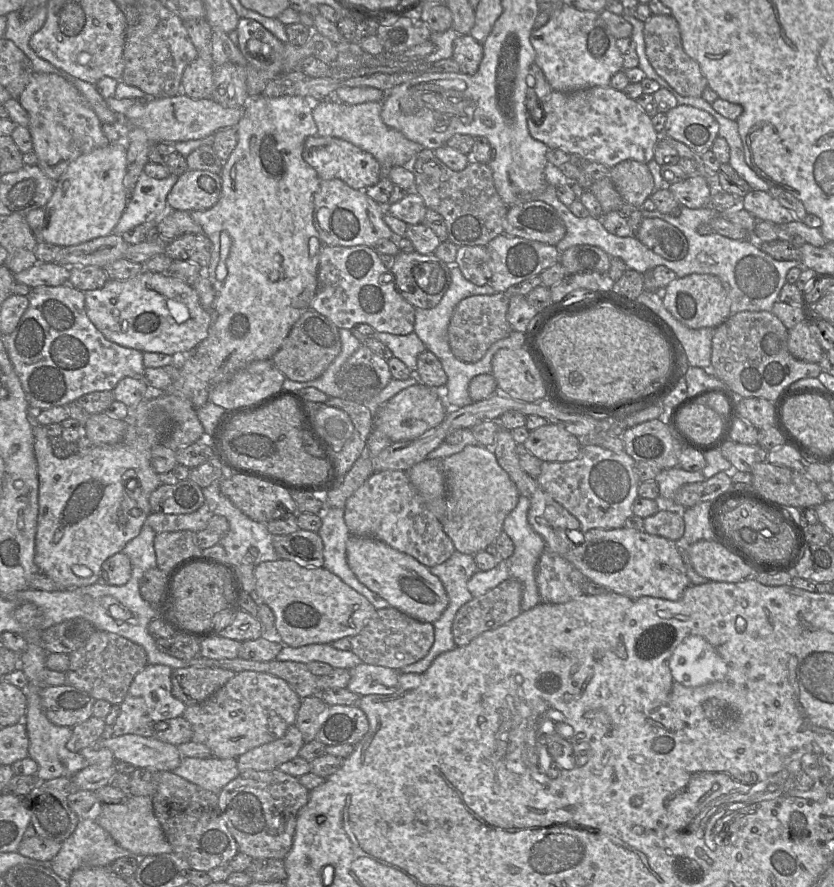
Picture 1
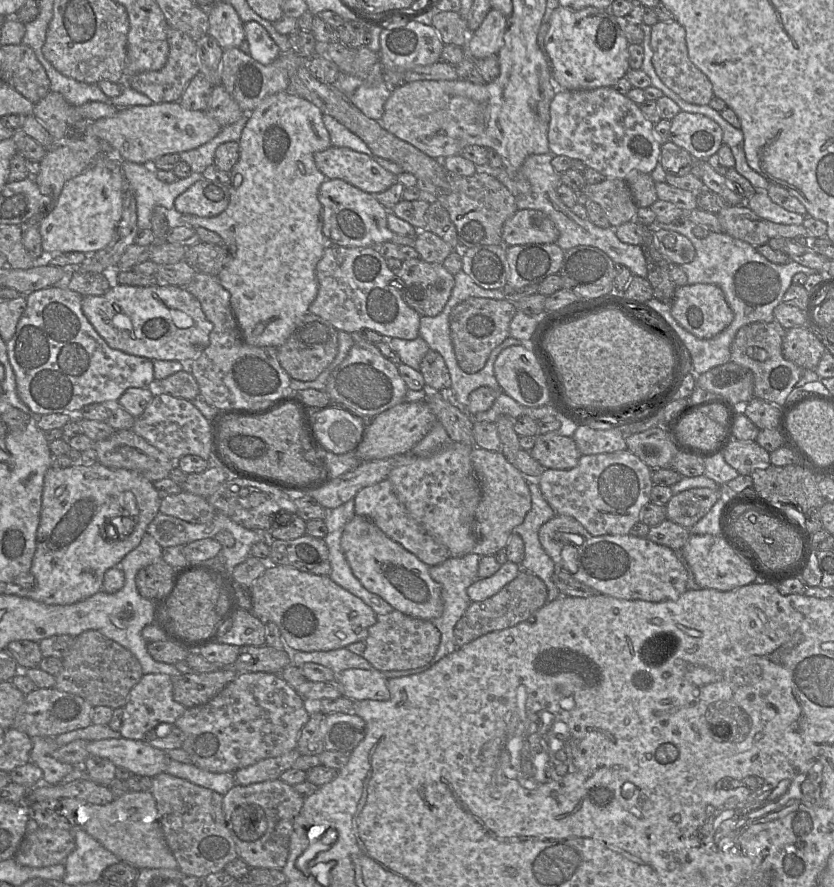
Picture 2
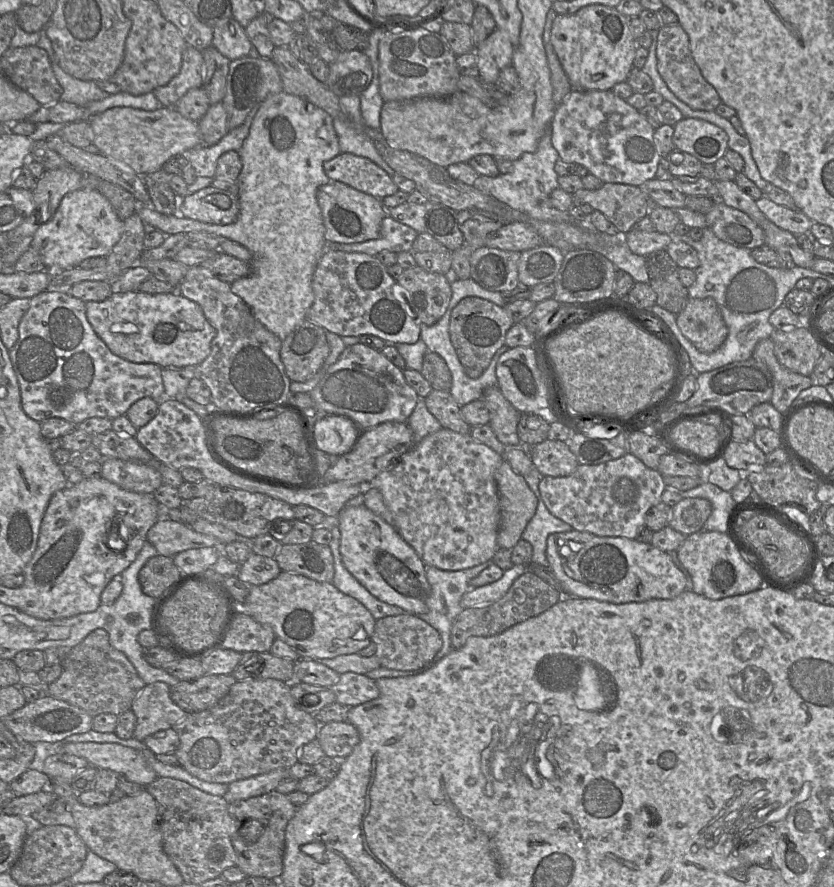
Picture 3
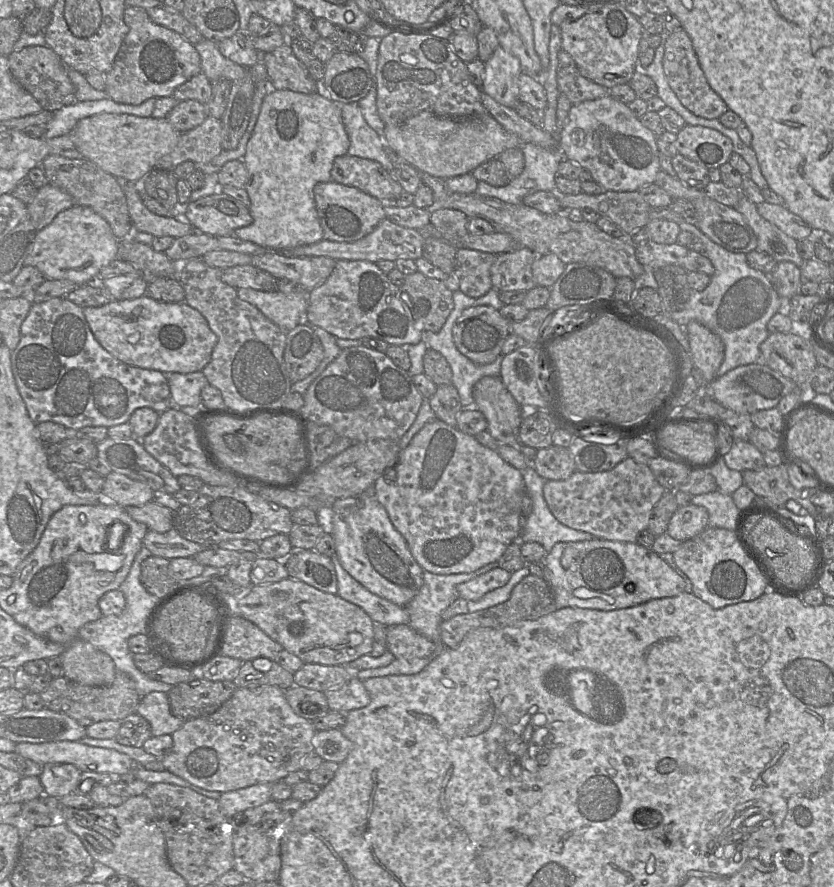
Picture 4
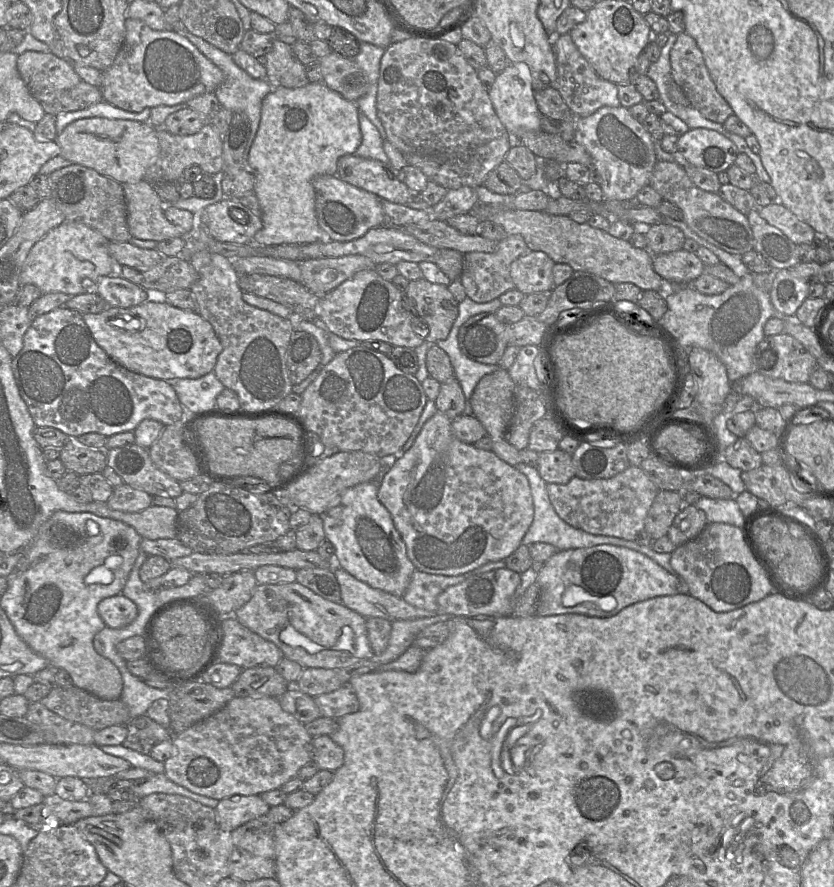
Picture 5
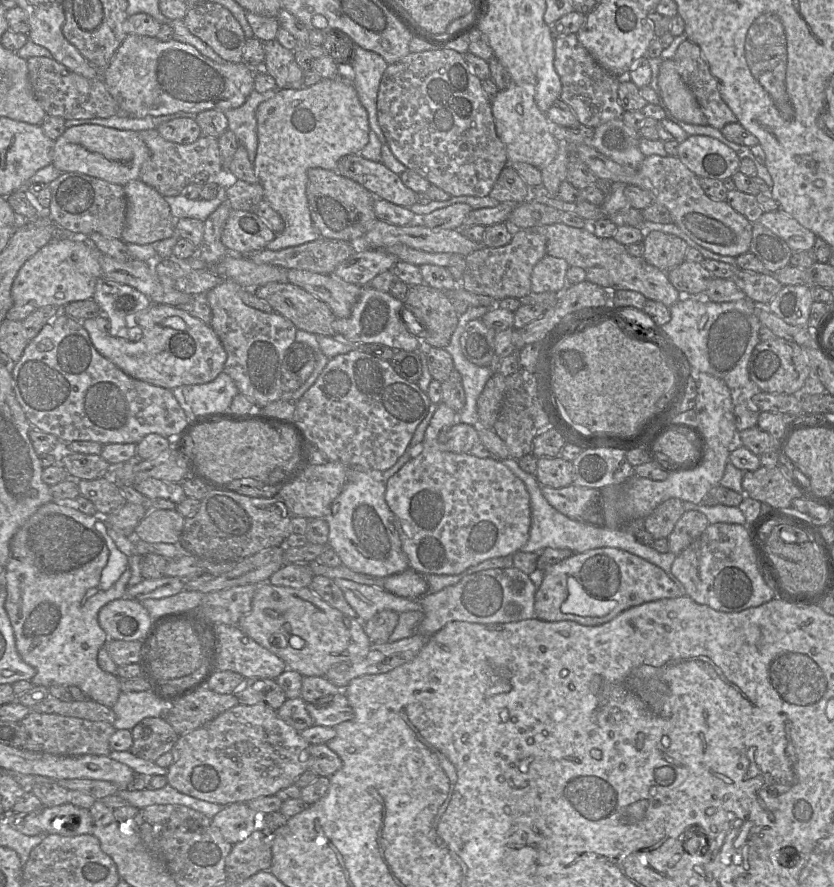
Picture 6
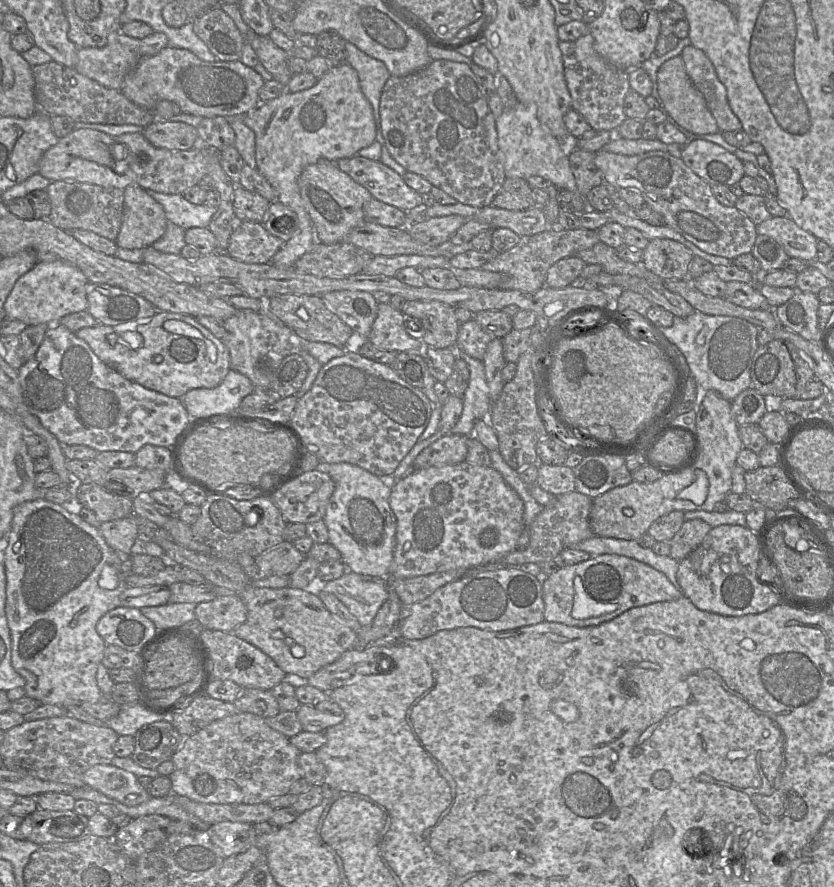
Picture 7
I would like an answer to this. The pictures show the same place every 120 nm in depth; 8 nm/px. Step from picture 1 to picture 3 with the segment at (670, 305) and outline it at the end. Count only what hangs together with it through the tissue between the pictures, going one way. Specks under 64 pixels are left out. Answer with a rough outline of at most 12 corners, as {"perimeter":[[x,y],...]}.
{"perimeter":[[711,297],[689,298],[676,322],[703,353],[728,327]]}

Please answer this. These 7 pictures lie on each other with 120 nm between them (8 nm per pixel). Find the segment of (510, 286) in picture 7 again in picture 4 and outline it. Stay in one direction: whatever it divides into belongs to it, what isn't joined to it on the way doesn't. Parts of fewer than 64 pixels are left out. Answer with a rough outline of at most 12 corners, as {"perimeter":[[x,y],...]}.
{"perimeter":[[458,249],[453,273],[466,296],[492,289],[497,255]]}

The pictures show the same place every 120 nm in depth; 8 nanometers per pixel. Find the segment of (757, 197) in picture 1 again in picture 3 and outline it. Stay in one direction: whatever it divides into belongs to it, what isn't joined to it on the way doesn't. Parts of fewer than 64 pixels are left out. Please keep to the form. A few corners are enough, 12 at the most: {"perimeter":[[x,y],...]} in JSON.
{"perimeter":[[761,197],[759,210],[776,226],[793,235],[808,234],[812,221]]}

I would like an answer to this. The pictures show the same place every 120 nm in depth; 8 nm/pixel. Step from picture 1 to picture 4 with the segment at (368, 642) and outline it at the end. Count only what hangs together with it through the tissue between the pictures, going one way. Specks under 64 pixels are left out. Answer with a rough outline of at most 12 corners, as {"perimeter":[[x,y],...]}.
{"perimeter":[[409,624],[387,627],[395,659],[430,655],[435,645]]}

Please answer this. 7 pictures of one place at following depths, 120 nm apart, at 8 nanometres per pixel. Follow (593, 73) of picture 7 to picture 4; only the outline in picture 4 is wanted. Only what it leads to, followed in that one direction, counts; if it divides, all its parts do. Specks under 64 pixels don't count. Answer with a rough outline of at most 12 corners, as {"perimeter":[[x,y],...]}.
{"perimeter":[[558,53],[558,89],[573,105],[609,95]]}

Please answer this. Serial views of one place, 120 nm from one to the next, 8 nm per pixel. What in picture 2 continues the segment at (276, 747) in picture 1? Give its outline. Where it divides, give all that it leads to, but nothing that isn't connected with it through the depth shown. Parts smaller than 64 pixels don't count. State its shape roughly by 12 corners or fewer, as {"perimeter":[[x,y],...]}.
{"perimeter":[[295,748],[234,772],[245,786],[279,779],[295,768]]}

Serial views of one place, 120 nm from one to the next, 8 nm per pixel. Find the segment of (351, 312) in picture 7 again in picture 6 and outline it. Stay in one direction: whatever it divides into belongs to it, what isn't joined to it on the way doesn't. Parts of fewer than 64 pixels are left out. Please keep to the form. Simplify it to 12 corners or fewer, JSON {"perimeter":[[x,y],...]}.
{"perimeter":[[288,269],[287,279],[350,316],[362,286],[334,274]]}

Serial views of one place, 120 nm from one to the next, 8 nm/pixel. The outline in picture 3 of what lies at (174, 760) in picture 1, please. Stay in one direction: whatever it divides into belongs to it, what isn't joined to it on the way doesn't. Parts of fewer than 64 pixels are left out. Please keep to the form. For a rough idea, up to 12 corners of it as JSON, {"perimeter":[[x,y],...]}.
{"perimeter":[[65,743],[84,758],[143,787],[158,778],[141,751],[117,743]]}

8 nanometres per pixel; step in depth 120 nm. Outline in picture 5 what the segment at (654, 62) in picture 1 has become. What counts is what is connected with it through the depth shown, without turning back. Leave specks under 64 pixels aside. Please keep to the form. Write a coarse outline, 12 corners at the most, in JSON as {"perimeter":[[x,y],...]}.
{"perimeter":[[686,32],[670,51],[673,81],[690,106],[723,124],[734,114]]}

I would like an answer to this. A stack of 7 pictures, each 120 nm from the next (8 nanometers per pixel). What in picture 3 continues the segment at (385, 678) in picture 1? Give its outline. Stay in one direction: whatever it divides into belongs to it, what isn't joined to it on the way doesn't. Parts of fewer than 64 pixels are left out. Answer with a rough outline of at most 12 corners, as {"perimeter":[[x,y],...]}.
{"perimeter":[[340,674],[330,688],[336,702],[350,708],[380,694],[375,680]]}

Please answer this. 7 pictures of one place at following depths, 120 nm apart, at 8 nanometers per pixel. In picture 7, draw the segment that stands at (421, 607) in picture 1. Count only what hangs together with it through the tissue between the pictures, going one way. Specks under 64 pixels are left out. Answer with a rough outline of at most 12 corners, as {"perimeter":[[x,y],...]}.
{"perimeter":[[346,462],[323,518],[347,570],[388,577],[391,488]]}

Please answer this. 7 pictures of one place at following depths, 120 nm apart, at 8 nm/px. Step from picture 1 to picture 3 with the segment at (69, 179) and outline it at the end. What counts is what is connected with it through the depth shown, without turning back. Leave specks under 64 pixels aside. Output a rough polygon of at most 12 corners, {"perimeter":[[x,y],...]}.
{"perimeter":[[105,196],[62,198],[31,247],[53,278],[107,257],[123,221]]}

